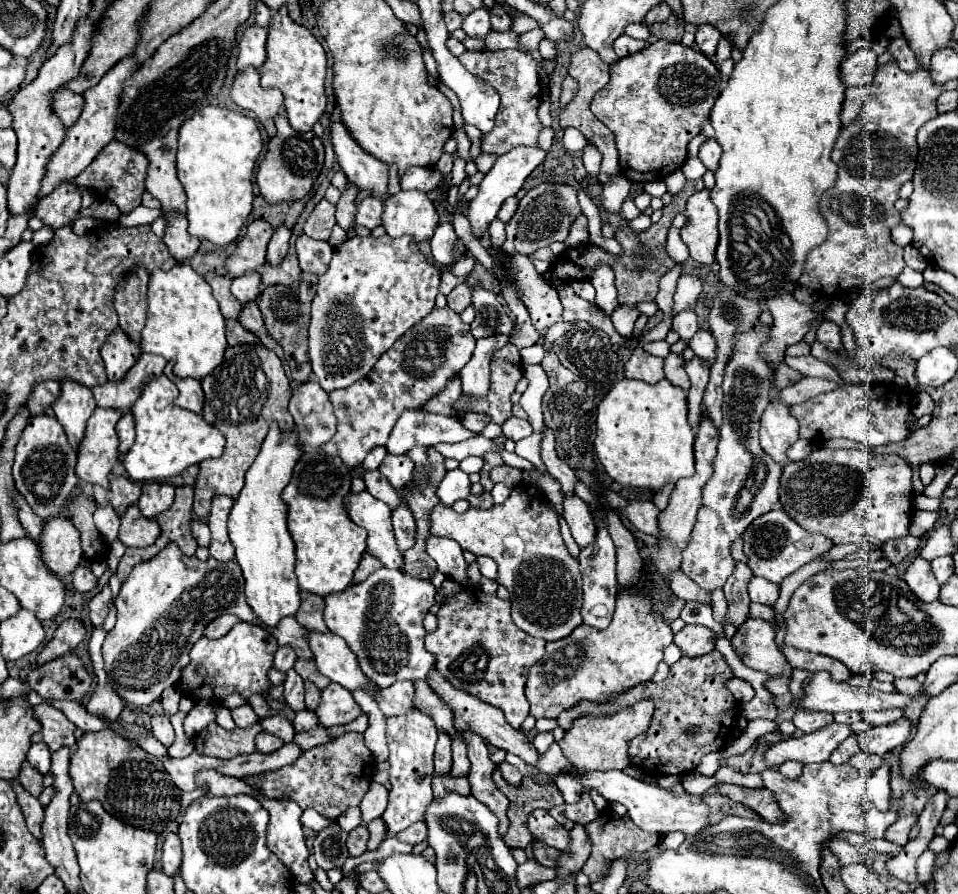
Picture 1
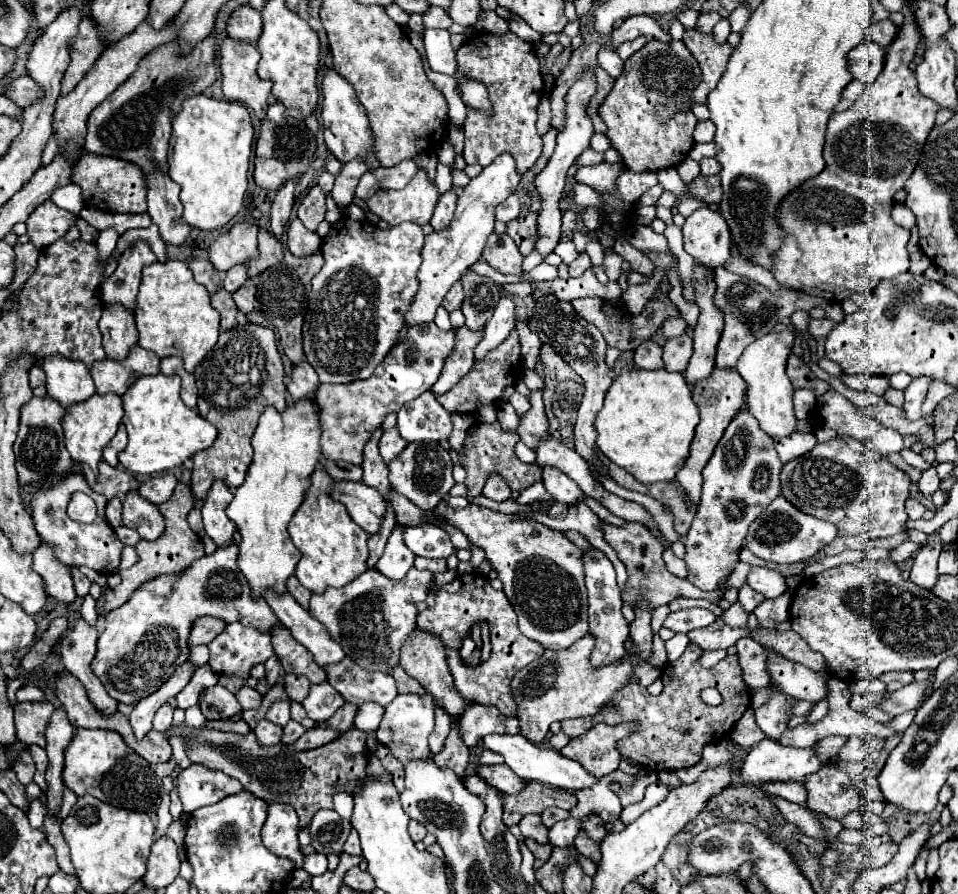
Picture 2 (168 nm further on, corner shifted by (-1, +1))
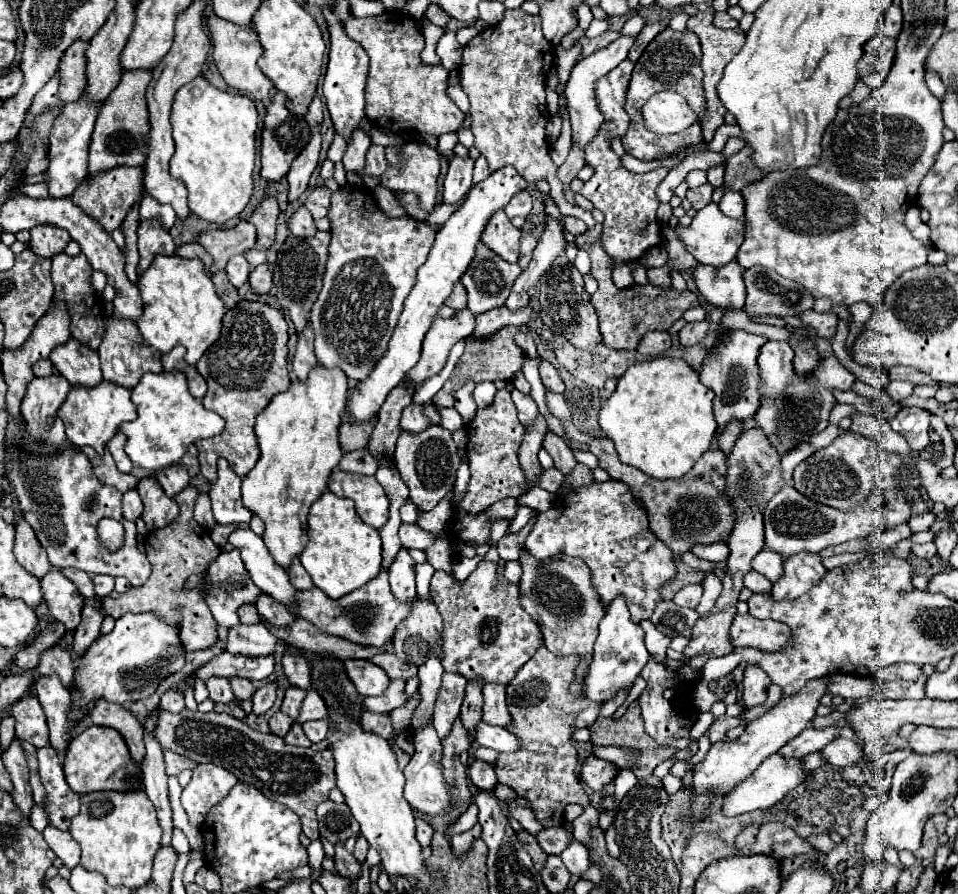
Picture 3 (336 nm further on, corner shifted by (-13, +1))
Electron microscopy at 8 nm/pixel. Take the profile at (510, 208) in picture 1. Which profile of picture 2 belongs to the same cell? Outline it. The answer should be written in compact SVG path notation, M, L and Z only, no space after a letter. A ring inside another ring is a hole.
M510 194L498 208L496 208L496 220L500 222L510 222L514 218L518 218L520 214L520 200L516 194Z

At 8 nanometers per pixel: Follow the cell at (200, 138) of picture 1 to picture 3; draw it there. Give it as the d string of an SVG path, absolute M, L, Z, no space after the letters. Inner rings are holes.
M196 76L176 92L170 124L176 142L170 174L186 184L190 210L214 224L224 224L238 216L252 196L254 134L258 128L254 102L248 96L222 92L204 76Z

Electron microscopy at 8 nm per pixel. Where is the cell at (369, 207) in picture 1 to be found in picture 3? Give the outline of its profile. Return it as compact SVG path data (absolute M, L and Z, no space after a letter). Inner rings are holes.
M370 144L368 152L366 152L366 168L364 172L370 176L382 176L386 170L386 160L384 160L384 146L378 144Z

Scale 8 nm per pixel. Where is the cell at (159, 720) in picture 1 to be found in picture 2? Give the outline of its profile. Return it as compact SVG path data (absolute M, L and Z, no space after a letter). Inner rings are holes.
M164 704L158 712L156 712L156 716L154 716L154 730L158 730L158 732L162 732L162 734L166 734L168 730L170 730L170 726L172 726L172 706L170 704Z

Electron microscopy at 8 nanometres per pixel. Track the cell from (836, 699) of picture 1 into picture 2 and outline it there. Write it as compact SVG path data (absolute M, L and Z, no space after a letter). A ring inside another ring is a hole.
M936 672L932 674L930 680L924 682L912 682L896 692L884 692L882 700L876 704L878 710L890 714L890 716L898 716L902 712L910 712L910 710L918 710L922 706L922 702L926 700L926 690L934 684L936 680Z

